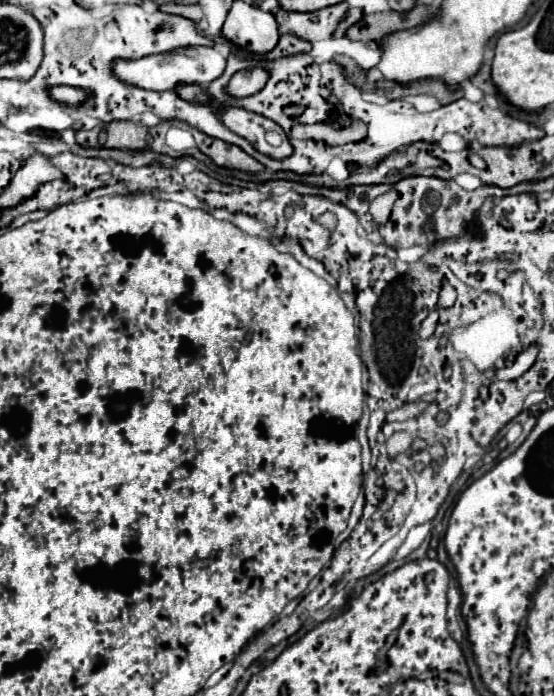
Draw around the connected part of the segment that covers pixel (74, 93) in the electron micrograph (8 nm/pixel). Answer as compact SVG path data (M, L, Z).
M53 87L51 89L51 97L59 103L69 103L69 105L77 105L81 101L87 99L87 93L75 87Z

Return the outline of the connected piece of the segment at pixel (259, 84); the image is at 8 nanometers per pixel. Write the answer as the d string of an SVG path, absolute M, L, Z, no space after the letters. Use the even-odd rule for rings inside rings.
M263 67L243 69L231 77L227 93L231 93L233 97L249 97L253 93L259 93L263 89L263 83L267 83L267 69Z

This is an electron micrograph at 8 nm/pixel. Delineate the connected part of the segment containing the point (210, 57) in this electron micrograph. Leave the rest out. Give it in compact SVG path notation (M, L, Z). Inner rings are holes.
M185 47L175 49L171 53L149 55L141 59L115 59L113 73L119 81L127 83L129 87L141 87L151 91L171 91L177 83L199 83L207 85L223 75L227 59L215 47Z

